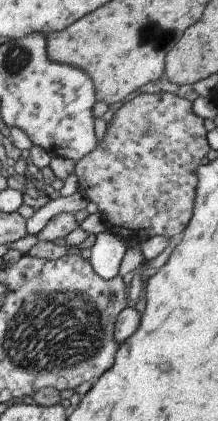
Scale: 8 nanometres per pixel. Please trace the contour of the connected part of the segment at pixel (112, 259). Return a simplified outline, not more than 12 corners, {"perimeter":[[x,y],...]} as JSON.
{"perimeter":[[107,230],[96,234],[89,263],[103,279],[118,271],[126,241]]}

